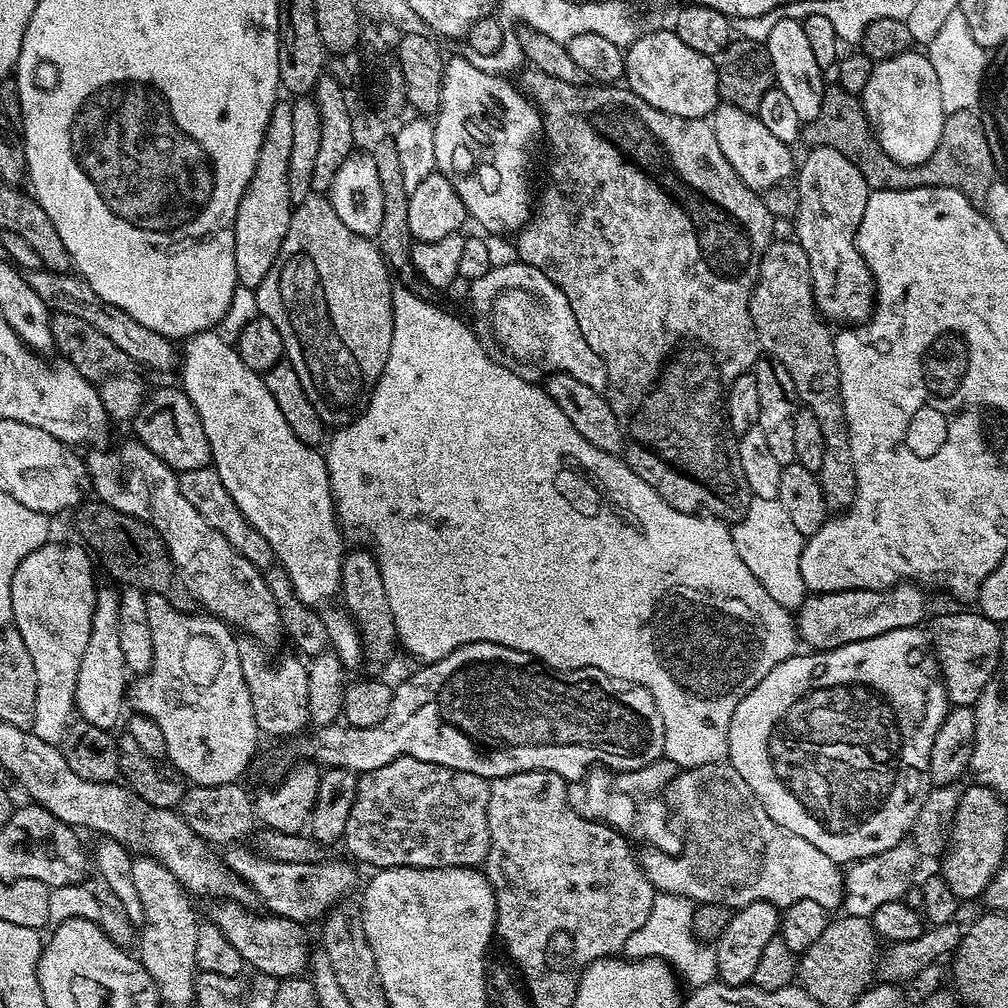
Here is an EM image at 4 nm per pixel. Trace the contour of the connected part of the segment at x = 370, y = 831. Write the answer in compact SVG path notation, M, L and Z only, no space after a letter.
M403 756L394 762L386 762L386 766L378 766L378 770L363 773L356 781L356 797L354 806L350 806L350 818L346 818L346 830L342 844L348 847L351 859L365 860L373 864L373 869L381 868L476 868L483 865L490 850L490 826L488 825L488 786L489 781L483 776L462 770L450 770L446 766L438 766L430 762L422 762L418 758Z

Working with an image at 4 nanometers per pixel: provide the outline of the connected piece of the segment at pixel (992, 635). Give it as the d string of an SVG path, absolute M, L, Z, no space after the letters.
M979 611L948 612L940 616L930 627L930 639L936 654L936 662L940 665L940 675L944 682L944 693L948 696L949 705L972 706L980 699L985 688L993 683L992 675L1000 664L1000 647L1004 644L1004 636L1000 633L1001 625L997 621L981 616Z

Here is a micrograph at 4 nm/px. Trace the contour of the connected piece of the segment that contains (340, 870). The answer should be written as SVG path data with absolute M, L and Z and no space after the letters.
M232 846L223 854L222 860L228 866L228 871L233 876L239 878L249 889L256 891L256 896L265 904L267 911L274 916L285 916L291 920L309 922L308 920L319 921L327 916L328 912L336 905L340 904L356 888L356 872L351 868L351 863L343 864L337 858L322 861L320 864L291 864L290 862L278 862L277 860L267 860L261 856L259 851L247 852L244 846Z

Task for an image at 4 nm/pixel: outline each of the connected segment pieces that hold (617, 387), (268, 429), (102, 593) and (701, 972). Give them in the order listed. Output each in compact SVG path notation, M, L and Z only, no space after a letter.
M531 66L525 67L525 69L525 72L520 76L520 80L518 79L518 84L524 95L540 109L542 140L543 143L548 143L548 177L544 180L544 189L541 192L539 189L532 219L519 232L515 233L516 252L520 255L517 256L519 263L534 266L534 270L542 270L542 274L546 274L546 278L550 278L550 282L554 282L554 286L558 286L558 290L562 290L562 294L566 294L566 302L570 302L570 310L574 310L574 318L578 318L582 338L586 338L586 342L590 342L594 354L598 354L598 358L602 358L602 366L606 366L606 382L608 383L606 395L610 402L610 410L614 410L614 418L618 418L618 426L624 432L626 453L628 452L626 463L629 468L634 470L634 474L638 474L638 478L642 478L642 482L649 484L663 500L670 502L670 506L674 506L678 510L707 514L717 518L739 517L750 499L750 493L746 486L746 474L742 470L740 455L736 453L734 440L731 440L733 437L730 435L724 402L728 395L728 388L734 382L734 378L741 376L746 371L755 369L756 361L761 359L762 356L760 342L756 339L754 322L750 318L750 298L756 285L756 276L760 272L760 259L764 257L764 251L768 249L768 245L774 239L774 233L772 233L774 217L770 214L770 210L766 210L763 195L754 191L753 188L747 188L742 182L742 178L738 178L738 174L734 174L734 166L730 166L730 162L726 162L726 154L722 154L722 149L718 147L718 138L714 138L714 130L707 119L682 118L678 114L666 114L666 110L658 110L654 106L650 106L650 102L638 98L638 94L634 94L631 88L627 86L609 86L595 82L572 85L570 82L562 82L558 78L552 78L550 75L544 74L540 69Z
M219 331L199 332L197 336L189 336L183 341L179 372L179 387L190 398L194 410L198 410L198 418L202 418L202 430L206 430L212 464L218 478L222 478L222 486L226 486L230 498L234 498L250 526L254 526L254 530L270 542L275 563L286 570L294 594L298 594L306 605L327 605L333 599L331 596L335 597L340 590L346 541L336 518L336 503L332 500L324 456L294 434L290 422L282 418L282 410L278 410L278 402L274 402L274 394L270 394L263 375L250 370L250 366L242 362L239 352L229 341L223 340Z
M97 587L90 642L86 642L86 654L82 654L82 666L78 666L78 686L74 686L75 715L94 726L109 730L115 729L120 715L121 720L125 715L126 685L130 680L128 667L124 665L122 658L122 645L118 634L119 605L120 592L117 589Z
M669 892L656 895L646 923L640 929L634 930L630 938L626 938L623 955L631 961L663 962L675 969L681 977L692 976L691 983L696 986L713 983L717 979L716 953L705 941L696 939L692 929L693 907L693 901L687 900L685 896Z

